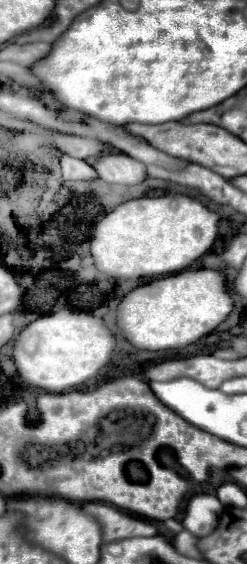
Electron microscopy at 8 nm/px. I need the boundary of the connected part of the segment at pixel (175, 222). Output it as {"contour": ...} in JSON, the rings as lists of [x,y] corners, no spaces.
{"contour":[[[188,196],[128,200],[98,220],[90,240],[90,254],[102,274],[118,280],[174,274],[194,264],[212,248],[218,220],[216,212],[210,212],[200,200]]]}

